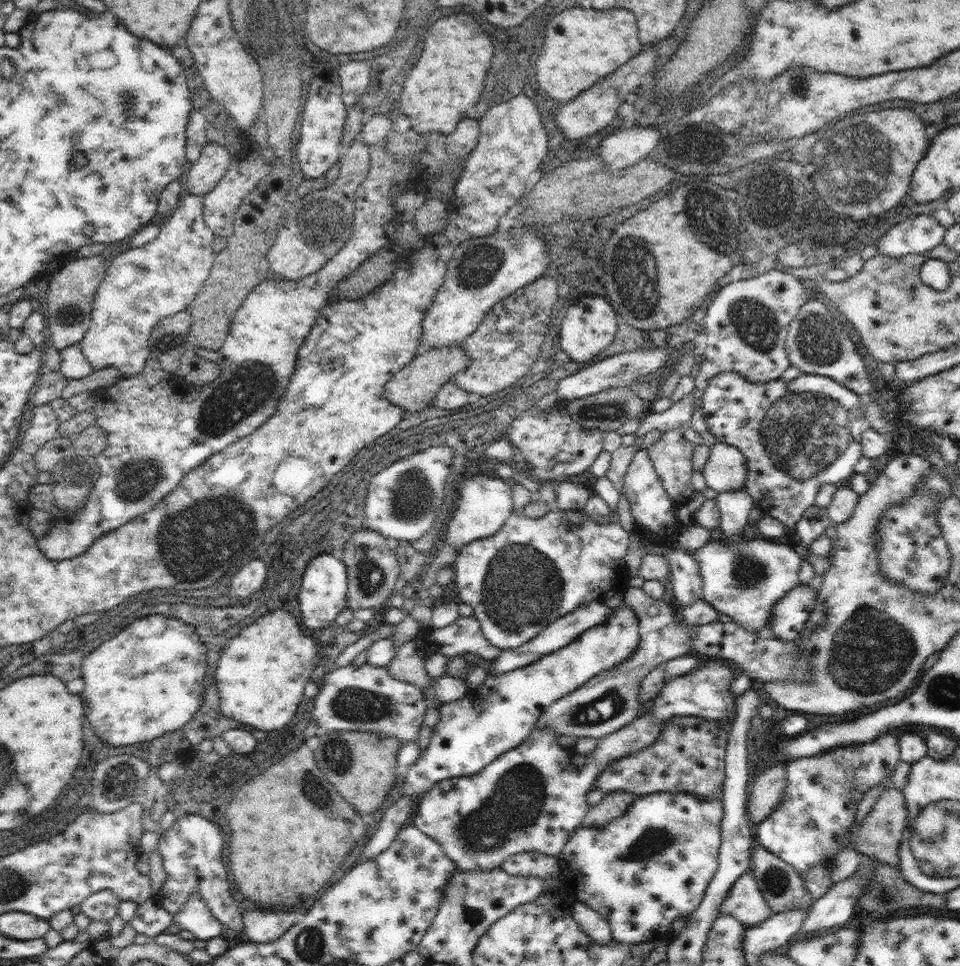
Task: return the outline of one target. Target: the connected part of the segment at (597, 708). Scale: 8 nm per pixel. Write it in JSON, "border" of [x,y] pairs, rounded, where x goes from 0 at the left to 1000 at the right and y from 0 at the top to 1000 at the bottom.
{"border":[[[654,607],[650,613],[652,624],[663,634],[666,642],[667,666],[656,680],[646,684],[644,688],[625,696],[606,708],[602,714],[586,720],[575,729],[563,741],[556,754],[575,753],[582,763],[591,761],[604,765],[616,763],[627,765],[646,756],[665,743],[673,730],[666,727],[668,705],[682,689],[714,678],[721,669],[721,649],[715,645],[704,645],[704,634],[689,620],[681,620],[670,612],[670,609]]]}

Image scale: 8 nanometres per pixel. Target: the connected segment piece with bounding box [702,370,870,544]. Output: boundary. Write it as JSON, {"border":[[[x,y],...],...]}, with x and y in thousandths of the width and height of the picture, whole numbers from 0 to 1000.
{"border":[[[763,383],[752,384],[738,392],[731,409],[731,429],[747,458],[771,465],[779,487],[776,509],[796,534],[815,540],[825,563],[829,561],[829,540],[843,524],[848,523],[856,503],[882,502],[891,492],[890,482],[898,474],[898,449],[906,443],[892,406],[863,389],[846,386],[834,386],[821,396],[813,390],[796,396],[783,396]]]}

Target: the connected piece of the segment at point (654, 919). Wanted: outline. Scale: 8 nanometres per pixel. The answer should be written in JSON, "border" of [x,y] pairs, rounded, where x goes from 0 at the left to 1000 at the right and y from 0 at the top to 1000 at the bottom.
{"border":[[[719,820],[708,821],[679,821],[670,825],[663,825],[660,830],[654,836],[654,840],[649,845],[644,845],[641,849],[630,854],[606,857],[602,855],[592,872],[588,875],[585,882],[581,885],[583,893],[585,910],[595,922],[595,927],[599,928],[602,933],[615,937],[617,941],[625,945],[635,957],[638,971],[641,974],[652,977],[667,977],[671,975],[684,975],[691,973],[697,966],[700,965],[700,957],[704,951],[718,948],[725,942],[729,933],[735,925],[741,909],[744,907],[749,898],[749,878],[751,875],[751,850],[753,847],[752,822],[748,826],[735,826],[735,824],[727,824],[719,822]]]}

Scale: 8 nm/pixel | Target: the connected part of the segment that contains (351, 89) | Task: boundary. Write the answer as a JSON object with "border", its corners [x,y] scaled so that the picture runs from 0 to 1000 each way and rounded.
{"border":[[[365,62],[363,66],[354,68],[354,83],[356,104],[364,114],[382,94],[386,85],[385,68],[373,62]]]}

